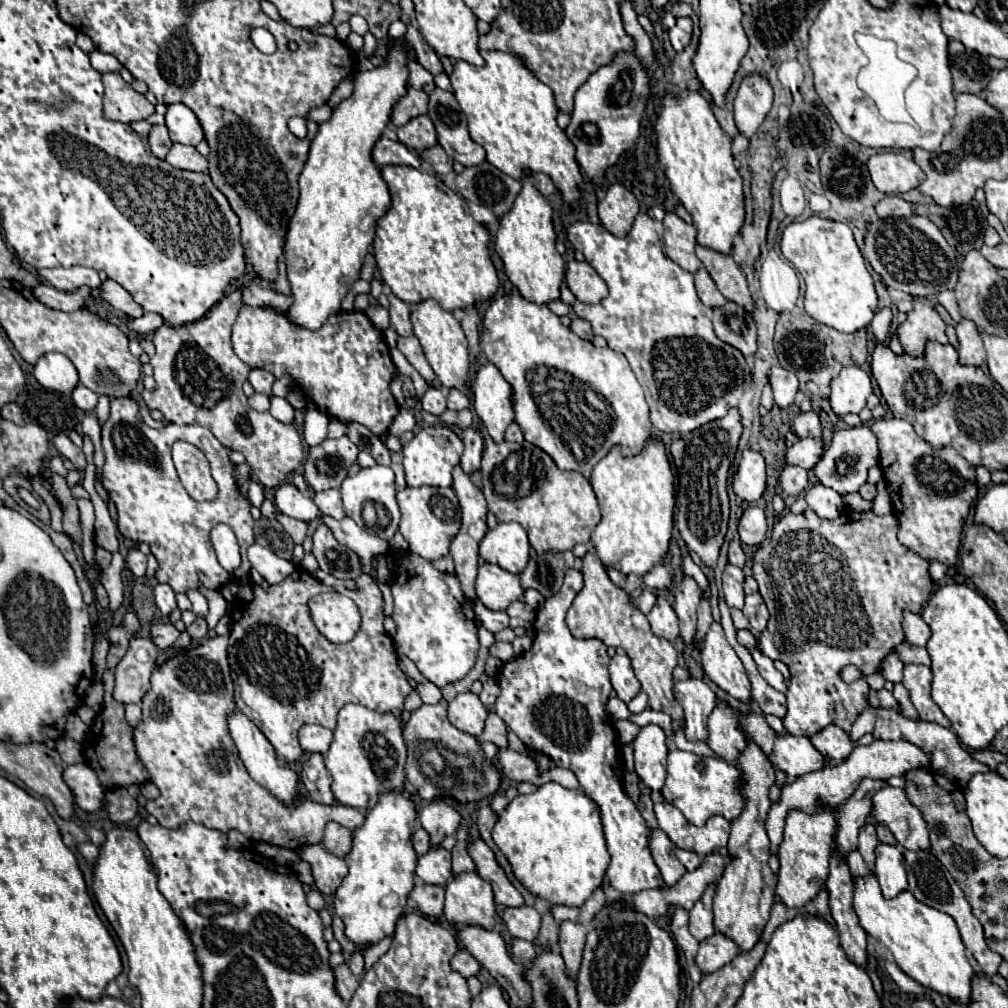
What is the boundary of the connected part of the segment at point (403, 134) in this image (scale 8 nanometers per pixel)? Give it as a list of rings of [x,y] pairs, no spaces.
[[[427,114],[415,116],[413,120],[409,120],[405,126],[397,128],[397,138],[411,150],[423,152],[429,146],[437,144],[437,134],[435,134],[435,126],[431,122],[431,118]]]

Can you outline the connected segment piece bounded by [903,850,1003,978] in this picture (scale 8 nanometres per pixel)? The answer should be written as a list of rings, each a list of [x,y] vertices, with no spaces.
[[[903,850],[903,856],[905,856],[905,868],[907,868],[907,880],[909,880],[909,892],[923,904],[939,910],[939,912],[945,912],[949,914],[955,922],[957,922],[957,928],[961,932],[961,938],[965,942],[965,948],[973,954],[973,958],[977,960],[979,968],[985,972],[985,976],[993,976],[997,974],[997,968],[1001,964],[1001,956],[991,952],[987,942],[985,942],[985,936],[983,936],[983,928],[979,924],[979,920],[973,916],[971,912],[971,906],[969,902],[965,900],[963,896],[963,890],[957,886],[957,882],[951,878],[949,870],[929,852],[929,850]]]

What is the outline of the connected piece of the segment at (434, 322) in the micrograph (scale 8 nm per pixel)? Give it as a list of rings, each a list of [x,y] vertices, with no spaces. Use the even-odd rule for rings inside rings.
[[[423,300],[413,308],[411,324],[415,336],[421,342],[423,354],[435,372],[435,384],[441,388],[461,388],[469,378],[469,352],[467,352],[467,338],[455,316],[443,310],[435,300]]]

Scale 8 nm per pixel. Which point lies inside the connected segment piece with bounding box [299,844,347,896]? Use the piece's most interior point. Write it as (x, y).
(328, 870)

